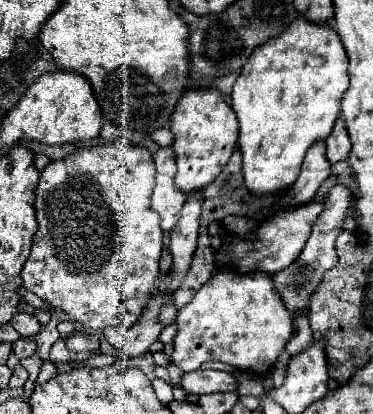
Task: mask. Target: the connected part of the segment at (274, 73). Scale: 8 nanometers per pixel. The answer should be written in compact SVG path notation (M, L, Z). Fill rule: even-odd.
M298 16L280 36L274 36L252 50L252 56L248 56L248 64L244 64L230 94L230 104L240 122L238 146L242 148L242 172L250 192L276 192L298 178L306 150L316 140L324 140L340 116L340 100L348 88L346 68L348 56L344 56L344 44L340 44L336 28L316 28L314 24L308 24L304 16Z

